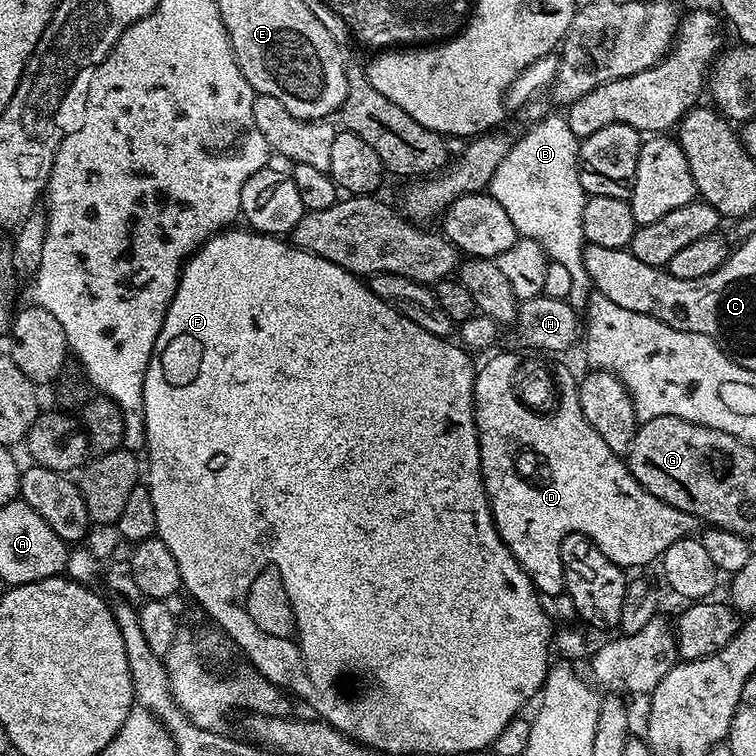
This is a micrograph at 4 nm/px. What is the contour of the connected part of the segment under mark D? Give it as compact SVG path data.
M500 352L497 356L490 357L484 365L481 363L476 374L476 384L472 388L472 407L476 409L476 433L480 443L480 473L484 479L484 492L488 495L488 504L492 508L492 521L495 522L498 534L507 544L510 554L514 554L518 566L522 566L522 570L528 575L530 582L540 595L558 595L564 592L564 571L560 565L560 544L572 532L589 536L600 547L602 554L606 554L606 558L610 558L610 562L619 564L625 570L631 570L631 568L638 567L639 564L650 563L655 556L656 559L663 557L667 548L674 546L674 542L695 537L701 531L702 521L697 516L679 512L674 506L651 496L641 484L637 484L627 463L617 453L612 452L610 446L606 446L606 442L602 442L598 430L594 430L594 426L590 426L590 422L586 422L586 414L582 414L578 380L577 377L572 377L572 372L566 365L560 364L554 368L555 391L558 393L558 399L551 410L543 412L528 408L516 395L514 377L521 364L521 358L519 359L512 352Z

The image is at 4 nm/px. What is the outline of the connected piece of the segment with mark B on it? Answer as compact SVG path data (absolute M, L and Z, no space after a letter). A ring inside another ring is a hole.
M563 115L548 116L540 120L521 140L517 139L506 158L494 170L494 178L490 185L490 194L506 210L510 222L514 222L514 230L520 232L521 237L526 240L533 240L542 246L542 250L548 255L549 260L562 262L566 270L574 277L570 285L570 294L567 302L571 308L584 310L588 307L588 297L594 289L590 282L590 274L586 274L584 265L584 245L586 243L582 234L582 210L586 194L582 190L578 162L580 161L580 140L570 130L567 119Z

